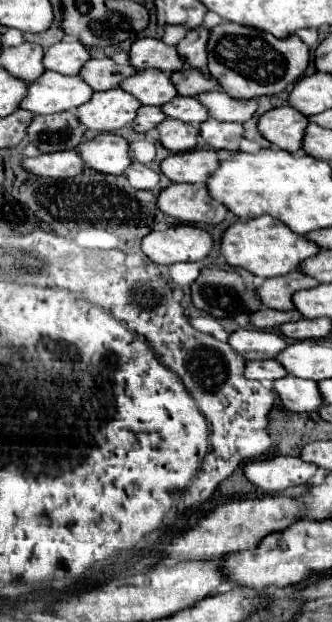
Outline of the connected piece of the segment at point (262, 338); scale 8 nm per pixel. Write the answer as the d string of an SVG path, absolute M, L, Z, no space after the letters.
M238 329L228 337L228 343L246 359L246 361L262 361L274 359L278 351L286 349L286 341L264 329Z

